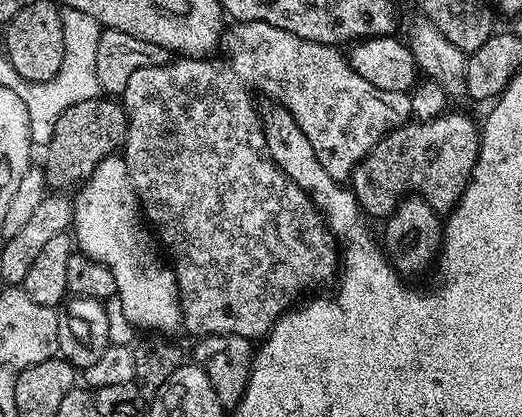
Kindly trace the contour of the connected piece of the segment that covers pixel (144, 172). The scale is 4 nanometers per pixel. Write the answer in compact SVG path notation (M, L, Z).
M268 22L231 23L225 29L220 48L223 53L226 51L230 55L231 72L224 61L214 60L218 58L174 58L160 66L148 66L136 70L136 74L132 74L132 78L128 78L128 86L124 86L124 90L120 93L120 103L127 116L124 159L138 195L138 202L142 206L143 217L156 233L176 274L178 300L182 303L181 327L187 328L194 338L236 334L254 342L269 333L277 320L299 299L297 296L305 288L319 289L316 287L328 283L330 279L333 281L339 275L340 248L336 243L336 238L327 228L322 213L310 199L309 192L300 187L291 176L284 174L284 170L280 170L280 166L276 166L276 162L268 154L264 124L260 116L254 113L254 104L250 101L250 92L246 87L249 84L259 84L268 95L278 99L275 101L281 107L290 111L292 118L300 126L300 130L304 130L308 142L312 142L312 150L316 150L316 158L320 162L320 166L324 166L324 170L328 170L332 179L339 182L349 181L356 166L378 145L378 141L384 139L393 128L399 128L401 124L405 124L411 119L410 97L405 92L380 90L380 86L372 86L372 82L360 78L360 74L356 74L356 70L352 70L349 59L343 53L342 56L338 53L341 51L337 47L305 40L288 30L280 30L280 26L268 26Z

